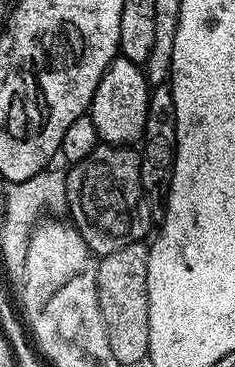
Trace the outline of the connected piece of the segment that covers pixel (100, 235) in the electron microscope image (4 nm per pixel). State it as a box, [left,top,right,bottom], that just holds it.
[65,145,145,256]

